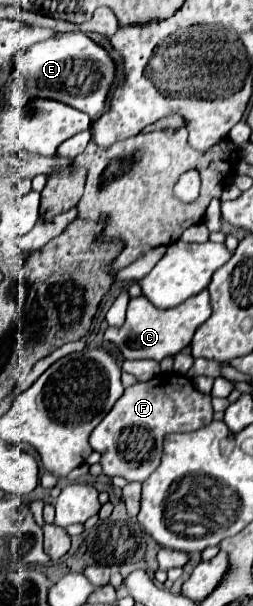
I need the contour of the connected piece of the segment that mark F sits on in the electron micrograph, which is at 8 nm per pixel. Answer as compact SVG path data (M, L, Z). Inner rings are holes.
M179 373L159 375L149 381L137 381L117 399L107 417L91 433L91 447L99 451L103 473L121 475L127 481L145 481L159 465L163 435L187 433L205 427L213 419L211 395L201 393L189 377Z

